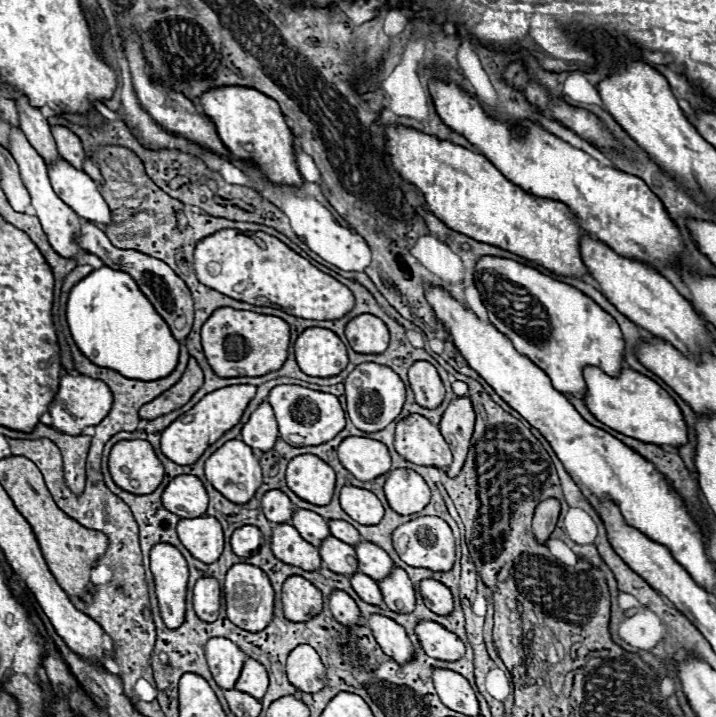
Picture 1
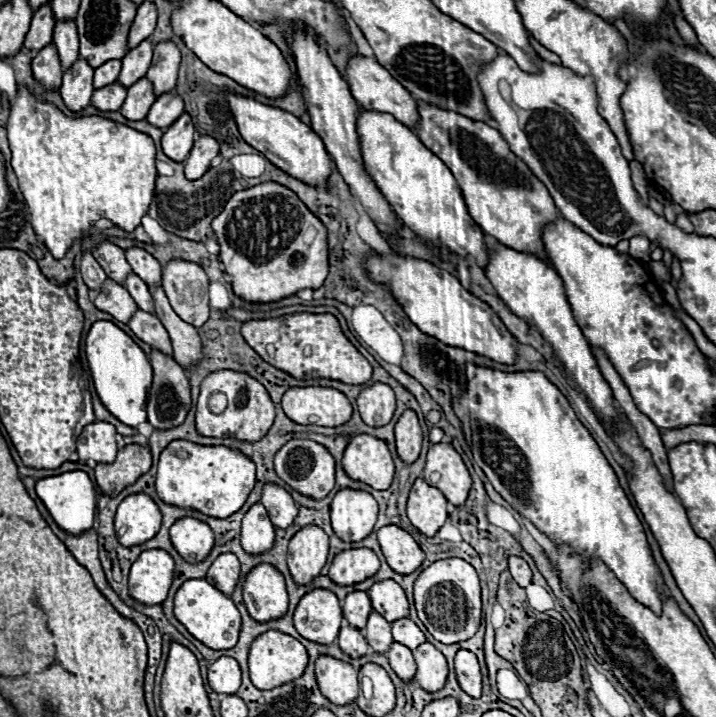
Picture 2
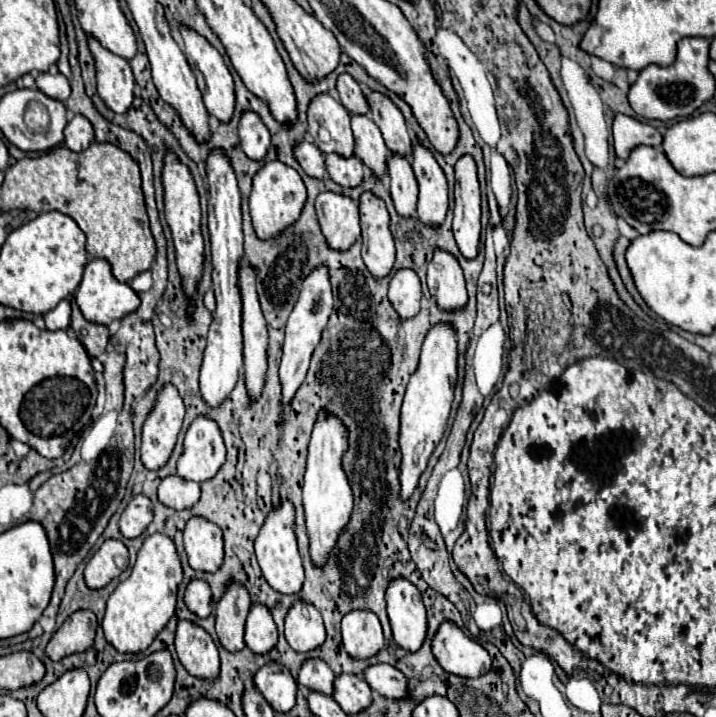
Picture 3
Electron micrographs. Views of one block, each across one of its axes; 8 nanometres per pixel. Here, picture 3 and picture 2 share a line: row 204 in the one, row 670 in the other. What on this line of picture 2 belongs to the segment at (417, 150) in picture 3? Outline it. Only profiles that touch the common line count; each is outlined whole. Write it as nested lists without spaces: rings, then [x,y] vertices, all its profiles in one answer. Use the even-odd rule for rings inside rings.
[[[424,642],[414,650],[414,658],[418,664],[418,672],[414,680],[428,692],[440,690],[446,684],[446,676],[448,676],[444,654],[434,644]]]

